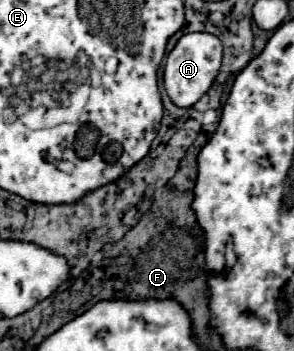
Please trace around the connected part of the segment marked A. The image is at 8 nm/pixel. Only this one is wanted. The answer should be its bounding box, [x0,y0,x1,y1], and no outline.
[163,34,221,106]

